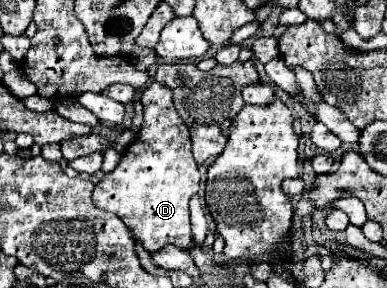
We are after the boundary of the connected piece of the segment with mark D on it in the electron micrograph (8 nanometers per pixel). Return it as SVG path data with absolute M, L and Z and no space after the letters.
M152 82L140 100L144 106L144 126L136 136L142 138L136 138L122 154L116 170L96 184L92 200L98 208L114 212L130 228L134 242L140 242L148 252L158 252L166 244L174 244L190 250L198 268L212 261L198 259L201 248L194 244L190 230L188 202L200 184L200 170L190 150L190 132L176 112L172 92L166 84Z

